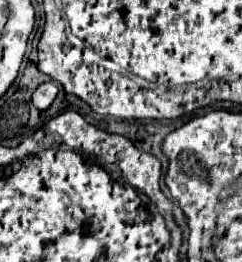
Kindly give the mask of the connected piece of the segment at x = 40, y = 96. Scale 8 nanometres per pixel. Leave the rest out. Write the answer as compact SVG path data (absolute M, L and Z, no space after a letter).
M50 82L50 84L42 84L42 86L38 86L38 88L34 90L32 102L34 102L34 106L36 106L38 110L46 110L46 108L54 102L56 94L58 94L56 84L52 84L52 82Z

